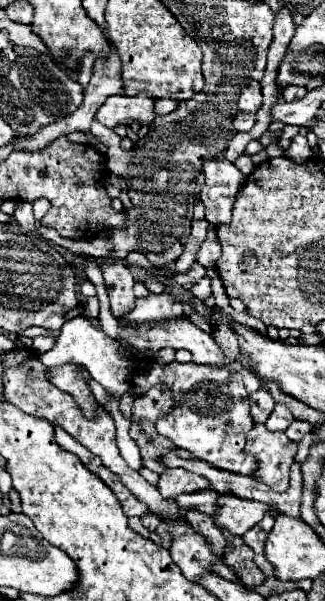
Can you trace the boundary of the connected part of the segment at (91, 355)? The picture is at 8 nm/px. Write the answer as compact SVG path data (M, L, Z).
M79 315L79 317L73 317L69 321L65 321L65 325L61 327L59 335L57 335L57 343L51 351L39 355L39 361L45 365L45 367L57 367L57 365L65 365L65 363L77 363L81 367L85 367L91 377L103 385L103 389L107 391L107 395L111 395L111 401L103 403L103 411L105 413L111 413L113 421L115 421L115 427L117 427L117 447L119 447L119 453L121 457L127 461L127 465L135 471L139 471L143 465L141 465L141 455L139 455L139 447L135 445L135 441L131 439L129 435L129 427L131 427L131 421L127 417L123 417L121 409L119 409L119 399L131 389L131 377L137 369L137 363L135 363L135 357L133 353L129 353L127 349L123 349L115 339L107 337L99 327L95 327L87 317Z

